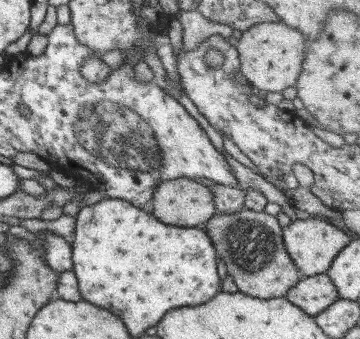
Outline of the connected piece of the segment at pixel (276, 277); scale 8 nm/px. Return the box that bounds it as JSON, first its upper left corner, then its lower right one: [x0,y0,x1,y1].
[200,206,301,300]

